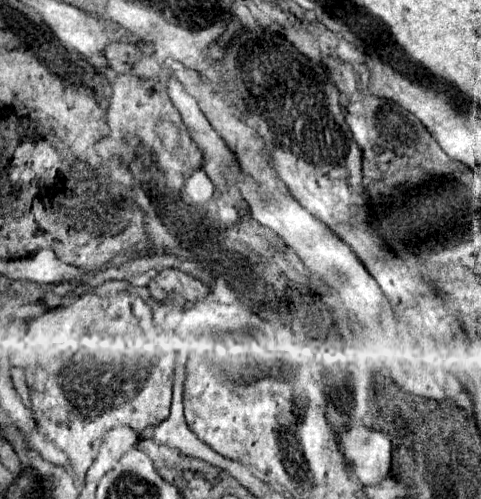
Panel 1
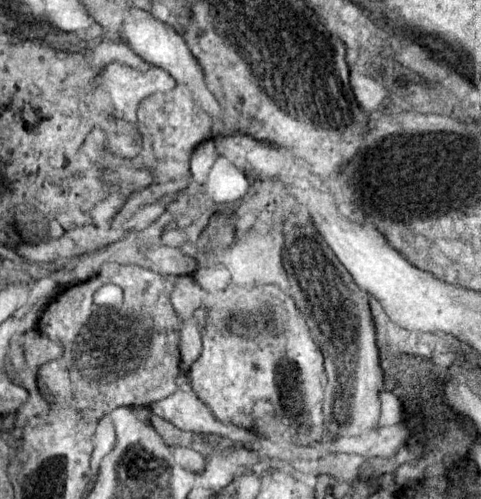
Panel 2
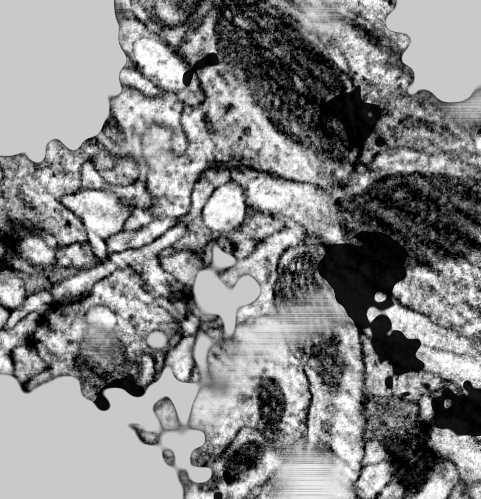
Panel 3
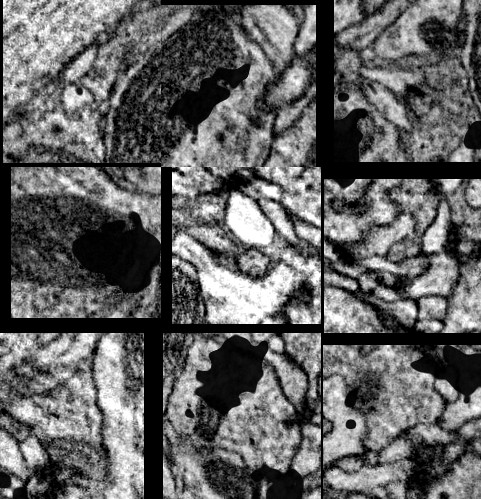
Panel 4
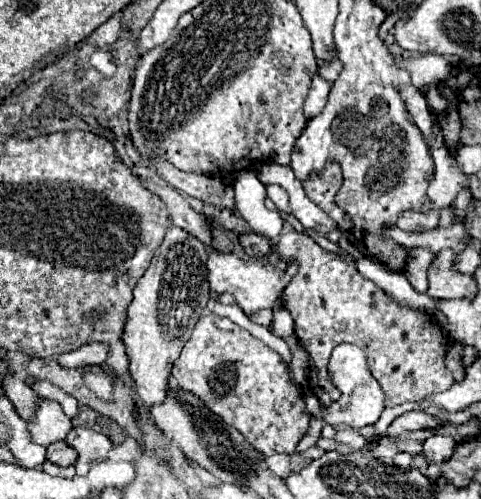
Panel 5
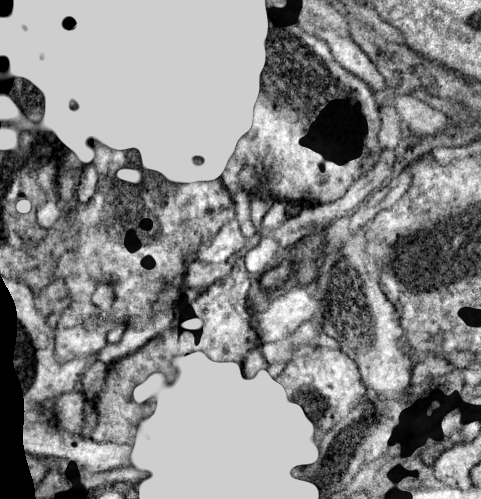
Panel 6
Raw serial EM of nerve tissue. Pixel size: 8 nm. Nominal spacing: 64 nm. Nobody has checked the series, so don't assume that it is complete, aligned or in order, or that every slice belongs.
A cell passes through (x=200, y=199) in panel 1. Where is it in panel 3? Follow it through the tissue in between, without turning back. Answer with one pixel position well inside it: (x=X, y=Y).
(x=202, y=191)

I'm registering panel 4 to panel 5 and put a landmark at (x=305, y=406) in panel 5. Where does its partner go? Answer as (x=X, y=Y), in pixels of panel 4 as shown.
(x=301, y=426)

